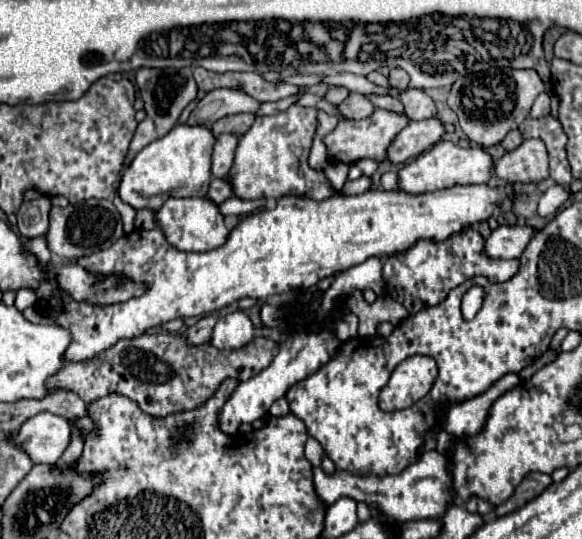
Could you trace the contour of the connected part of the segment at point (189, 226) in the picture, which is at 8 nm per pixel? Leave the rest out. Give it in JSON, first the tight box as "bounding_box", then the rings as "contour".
{"bounding_box":[155,199,231,251],"contour":[[[167,199],[165,205],[155,213],[155,219],[159,223],[159,227],[165,231],[167,241],[181,249],[181,251],[211,251],[221,247],[231,229],[225,227],[225,217],[219,211],[219,205],[215,205],[209,199]]]}

